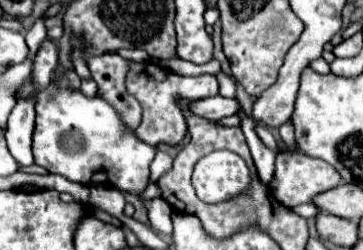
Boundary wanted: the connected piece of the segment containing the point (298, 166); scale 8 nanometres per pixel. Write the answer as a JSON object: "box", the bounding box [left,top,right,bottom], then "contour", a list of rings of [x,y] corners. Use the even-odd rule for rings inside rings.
{"box":[269,151,341,209],"contour":[[[281,151],[281,153],[277,155],[277,159],[275,159],[273,183],[271,183],[269,187],[271,187],[273,197],[275,197],[279,203],[283,203],[285,207],[291,209],[291,207],[295,207],[295,205],[299,205],[299,203],[309,203],[315,195],[336,187],[340,184],[340,181],[341,177],[339,173],[327,162],[321,159],[311,158],[301,151]],[[328,171],[331,177],[325,177],[325,173],[328,173]]]}

